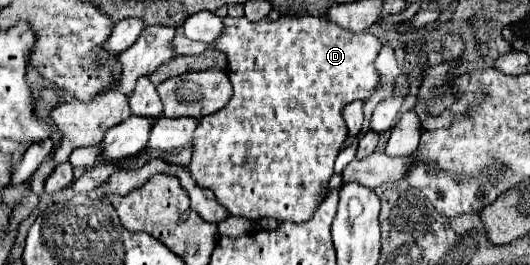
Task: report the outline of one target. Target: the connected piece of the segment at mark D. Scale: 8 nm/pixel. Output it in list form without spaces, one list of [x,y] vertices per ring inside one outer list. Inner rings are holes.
[[[225,16],[225,34],[215,42],[215,46],[227,54],[227,76],[231,80],[233,86],[233,96],[229,100],[229,104],[221,110],[217,110],[215,114],[205,116],[193,136],[193,160],[189,164],[189,172],[193,174],[193,178],[199,182],[199,186],[209,188],[215,192],[219,204],[223,204],[229,214],[233,216],[243,216],[249,220],[259,220],[259,218],[275,218],[277,222],[307,222],[311,218],[311,214],[317,210],[317,206],[323,202],[323,194],[327,192],[327,182],[333,176],[333,162],[347,138],[347,128],[343,126],[343,116],[341,110],[351,104],[353,100],[361,100],[361,98],[369,98],[371,92],[377,88],[379,84],[379,74],[373,66],[375,56],[379,54],[382,44],[371,32],[349,32],[339,28],[333,22],[327,22],[325,16],[315,18],[315,16],[281,16],[279,20],[269,20],[263,18],[259,22],[249,22],[245,16],[241,18],[231,18]]]

